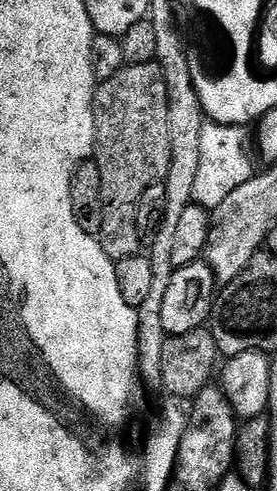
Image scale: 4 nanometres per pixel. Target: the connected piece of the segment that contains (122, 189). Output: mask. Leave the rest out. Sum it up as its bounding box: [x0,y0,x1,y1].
[93,61,171,262]

